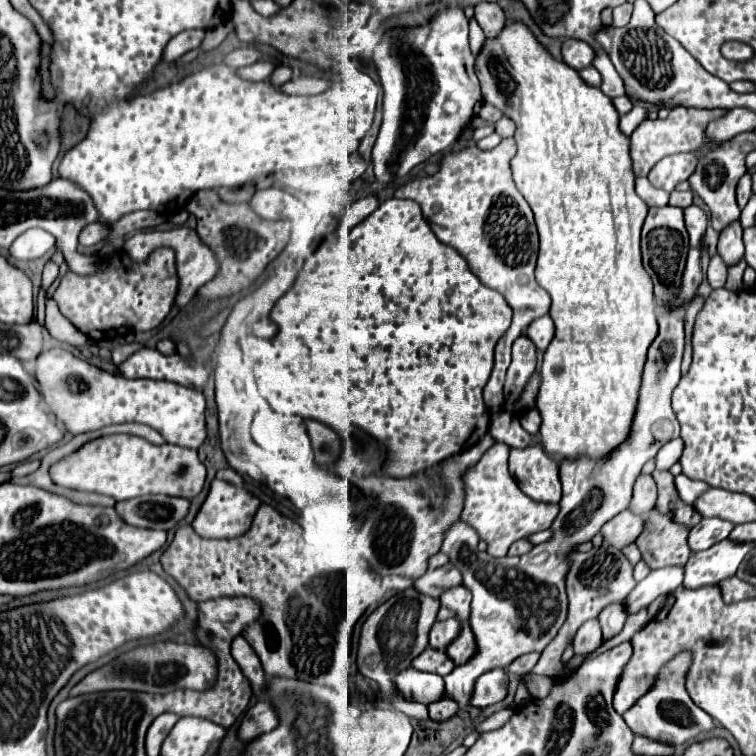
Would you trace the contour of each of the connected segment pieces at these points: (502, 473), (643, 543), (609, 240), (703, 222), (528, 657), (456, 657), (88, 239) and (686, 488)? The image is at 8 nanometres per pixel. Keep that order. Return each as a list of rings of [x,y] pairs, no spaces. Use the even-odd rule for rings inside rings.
[[[497,442],[483,454],[483,458],[473,468],[465,470],[465,476],[461,476],[465,488],[461,520],[477,530],[479,538],[487,542],[487,552],[495,558],[505,556],[515,540],[527,538],[529,534],[539,530],[547,530],[553,522],[553,516],[557,516],[559,512],[559,504],[535,502],[519,490],[517,482],[509,474],[509,451],[508,445]]]
[[[657,510],[649,512],[647,526],[635,540],[641,550],[641,560],[651,568],[683,566],[691,554],[687,546],[687,530]]]
[[[507,20],[507,26],[495,36],[487,38],[481,52],[475,58],[475,74],[481,82],[483,100],[491,106],[499,108],[503,116],[511,118],[517,124],[515,130],[515,142],[517,142],[517,154],[511,160],[511,172],[517,190],[523,194],[523,198],[529,202],[535,224],[539,230],[539,258],[535,268],[535,278],[541,288],[545,288],[553,300],[549,316],[555,322],[555,338],[551,340],[549,348],[543,356],[541,366],[541,388],[537,394],[537,410],[541,412],[541,446],[547,454],[557,456],[559,460],[579,460],[581,456],[591,460],[605,460],[611,456],[627,438],[629,428],[633,424],[633,412],[637,412],[637,394],[641,388],[641,372],[645,366],[645,356],[649,350],[649,344],[653,344],[657,336],[657,304],[653,298],[653,282],[649,280],[649,274],[645,272],[641,264],[641,248],[639,248],[639,234],[643,220],[647,216],[647,204],[635,194],[635,174],[633,174],[633,162],[629,154],[629,138],[619,132],[619,114],[613,108],[613,102],[609,96],[605,96],[599,88],[589,86],[577,70],[565,66],[561,60],[555,60],[551,52],[537,42],[533,32],[521,24],[519,20]]]
[[[689,206],[685,208],[685,224],[691,238],[691,248],[699,248],[707,230],[707,214],[697,206]]]
[[[533,652],[533,654],[523,654],[521,658],[513,660],[513,664],[509,664],[507,670],[513,672],[513,674],[517,674],[517,676],[523,676],[523,674],[527,674],[527,672],[537,664],[537,660],[539,660],[539,654],[537,654],[537,652]]]
[[[463,624],[461,634],[457,636],[457,640],[455,640],[453,644],[449,644],[447,654],[449,654],[449,658],[459,666],[459,664],[465,664],[467,660],[471,660],[471,658],[475,656],[475,650],[477,650],[475,636],[473,636],[469,624]]]
[[[101,223],[89,224],[81,231],[81,238],[79,238],[79,244],[83,244],[83,246],[86,247],[95,246],[105,241],[108,234],[108,229]]]
[[[679,474],[675,476],[675,490],[679,494],[679,498],[685,502],[685,504],[693,504],[695,498],[705,492],[709,486],[705,482],[699,482],[699,480],[689,480],[687,476]]]

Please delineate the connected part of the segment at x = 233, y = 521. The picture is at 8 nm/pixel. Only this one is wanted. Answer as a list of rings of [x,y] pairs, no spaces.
[[[213,480],[207,500],[193,520],[193,528],[203,538],[235,538],[241,536],[249,526],[259,508],[259,498],[247,492],[243,486],[233,486],[223,480]]]

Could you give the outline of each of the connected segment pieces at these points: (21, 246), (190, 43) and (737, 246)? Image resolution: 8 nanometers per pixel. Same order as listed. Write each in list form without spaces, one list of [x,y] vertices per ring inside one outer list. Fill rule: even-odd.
[[[33,228],[33,230],[23,232],[13,242],[9,252],[11,252],[11,256],[15,260],[35,260],[35,258],[45,256],[53,248],[55,248],[53,236],[49,232],[45,232],[45,230],[41,230],[41,228]]]
[[[185,30],[181,34],[177,34],[165,48],[165,60],[171,62],[171,60],[177,60],[181,58],[185,52],[197,48],[197,44],[203,42],[203,30]]]
[[[739,222],[729,224],[729,228],[719,232],[719,242],[717,242],[717,252],[719,256],[725,260],[727,266],[737,264],[739,258],[743,256],[743,240],[741,240],[743,228]]]

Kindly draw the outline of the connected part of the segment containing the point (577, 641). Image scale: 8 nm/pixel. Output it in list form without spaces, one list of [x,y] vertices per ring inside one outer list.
[[[589,620],[577,630],[577,634],[573,638],[573,652],[577,656],[585,656],[585,654],[597,650],[601,646],[601,642],[603,642],[603,638],[601,638],[599,620]]]

